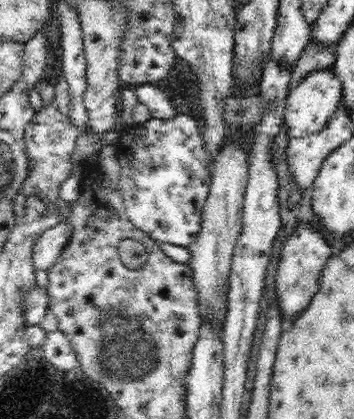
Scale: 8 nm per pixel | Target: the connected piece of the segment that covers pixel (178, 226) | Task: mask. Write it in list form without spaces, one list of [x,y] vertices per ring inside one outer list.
[[[177,114],[170,119],[150,118],[145,124],[137,124],[125,128],[121,131],[121,136],[116,143],[117,153],[119,154],[119,162],[121,165],[120,182],[116,187],[122,194],[123,202],[125,203],[125,210],[128,214],[128,219],[135,225],[136,228],[145,231],[154,241],[158,243],[172,243],[174,245],[181,245],[188,248],[190,243],[196,239],[200,233],[202,223],[202,210],[209,194],[209,187],[211,185],[210,165],[210,152],[204,145],[204,138],[202,137],[202,129],[199,122],[188,115]]]

